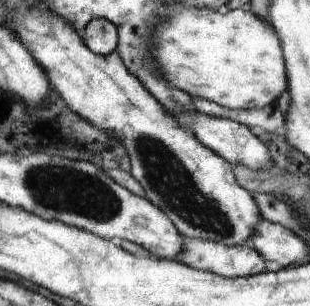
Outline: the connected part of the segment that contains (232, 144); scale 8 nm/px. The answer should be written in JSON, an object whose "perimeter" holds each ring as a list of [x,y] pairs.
{"perimeter":[[[197,111],[191,114],[182,112],[173,115],[182,126],[189,128],[207,147],[217,152],[223,159],[229,160],[231,165],[243,164],[253,169],[265,166],[271,167],[269,148],[247,126],[228,119],[208,116]]]}

